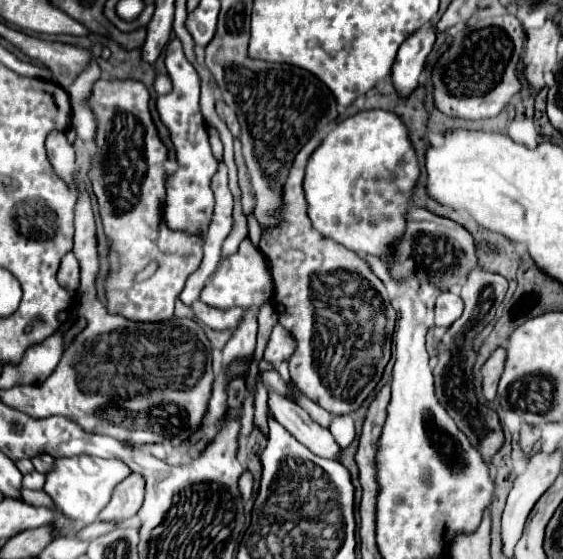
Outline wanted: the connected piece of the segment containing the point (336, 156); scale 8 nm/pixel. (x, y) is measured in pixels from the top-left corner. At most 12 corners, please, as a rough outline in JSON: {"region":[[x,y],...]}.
{"region":[[361,111],[311,153],[313,227],[389,257],[419,163],[395,113]]}

